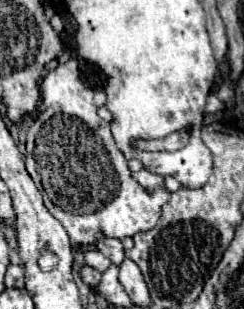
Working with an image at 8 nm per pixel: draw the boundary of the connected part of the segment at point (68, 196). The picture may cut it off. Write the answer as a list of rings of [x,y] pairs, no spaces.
[[[70,58],[68,62],[60,64],[56,70],[48,72],[42,82],[42,102],[38,106],[38,118],[28,128],[26,140],[26,170],[42,190],[46,208],[66,228],[74,246],[92,246],[98,230],[118,240],[134,236],[136,232],[152,230],[158,222],[162,206],[170,200],[170,192],[164,186],[156,192],[146,192],[132,178],[128,160],[116,148],[116,142],[110,134],[110,124],[96,114],[92,98],[94,92],[80,78],[78,60]]]

